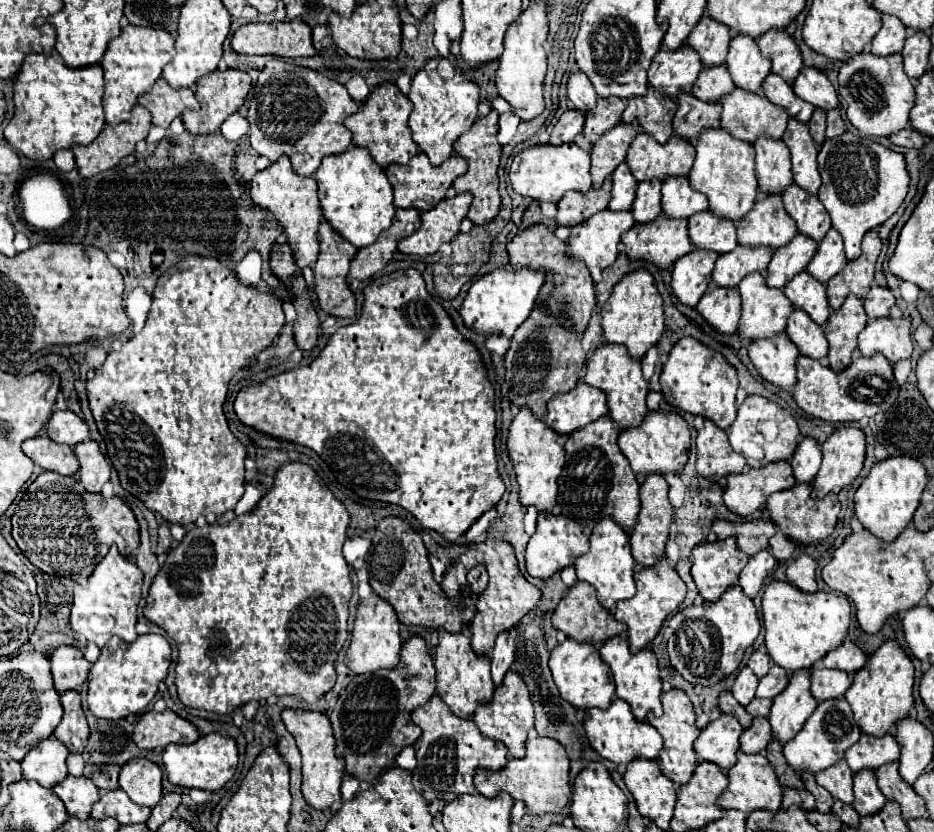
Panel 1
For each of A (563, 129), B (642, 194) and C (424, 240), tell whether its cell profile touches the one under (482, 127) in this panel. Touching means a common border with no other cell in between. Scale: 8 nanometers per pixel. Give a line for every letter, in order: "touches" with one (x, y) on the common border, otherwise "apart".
A: apart
B: apart
C: touches (470, 202)

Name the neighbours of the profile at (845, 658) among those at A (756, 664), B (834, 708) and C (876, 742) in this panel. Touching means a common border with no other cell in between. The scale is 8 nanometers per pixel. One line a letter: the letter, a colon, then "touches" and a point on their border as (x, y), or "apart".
A: apart
B: apart
C: apart

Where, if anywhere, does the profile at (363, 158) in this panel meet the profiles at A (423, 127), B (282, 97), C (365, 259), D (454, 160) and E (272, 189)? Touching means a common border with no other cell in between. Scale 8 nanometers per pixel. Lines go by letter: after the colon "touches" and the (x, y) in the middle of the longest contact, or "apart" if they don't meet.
A: apart
B: touches (329, 155)
C: touches (370, 243)
D: touches (392, 188)
E: touches (318, 196)

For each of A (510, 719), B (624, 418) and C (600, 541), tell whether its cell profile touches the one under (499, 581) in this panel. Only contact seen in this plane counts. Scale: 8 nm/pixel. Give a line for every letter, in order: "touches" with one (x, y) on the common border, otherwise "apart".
A: apart
B: apart
C: apart

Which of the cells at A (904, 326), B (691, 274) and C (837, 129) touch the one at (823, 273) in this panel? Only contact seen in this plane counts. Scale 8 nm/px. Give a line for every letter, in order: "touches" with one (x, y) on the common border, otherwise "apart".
A: apart
B: apart
C: apart

